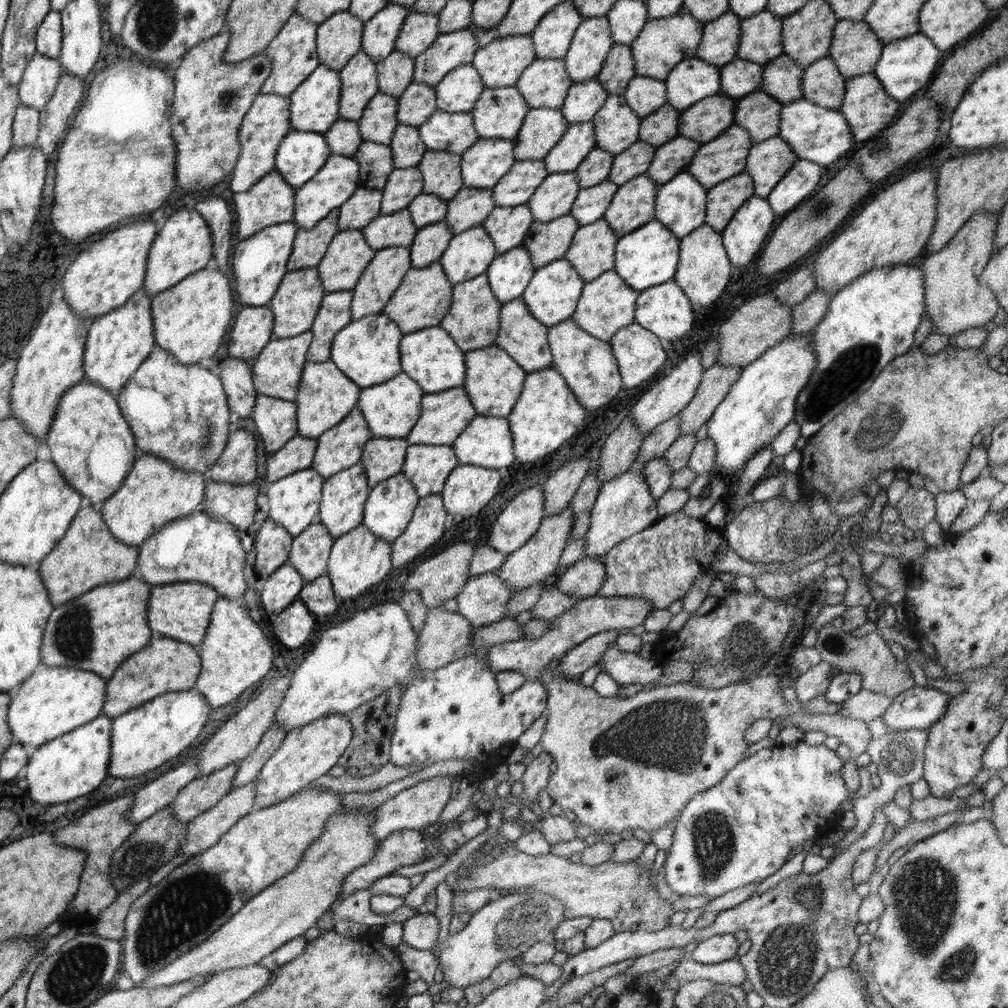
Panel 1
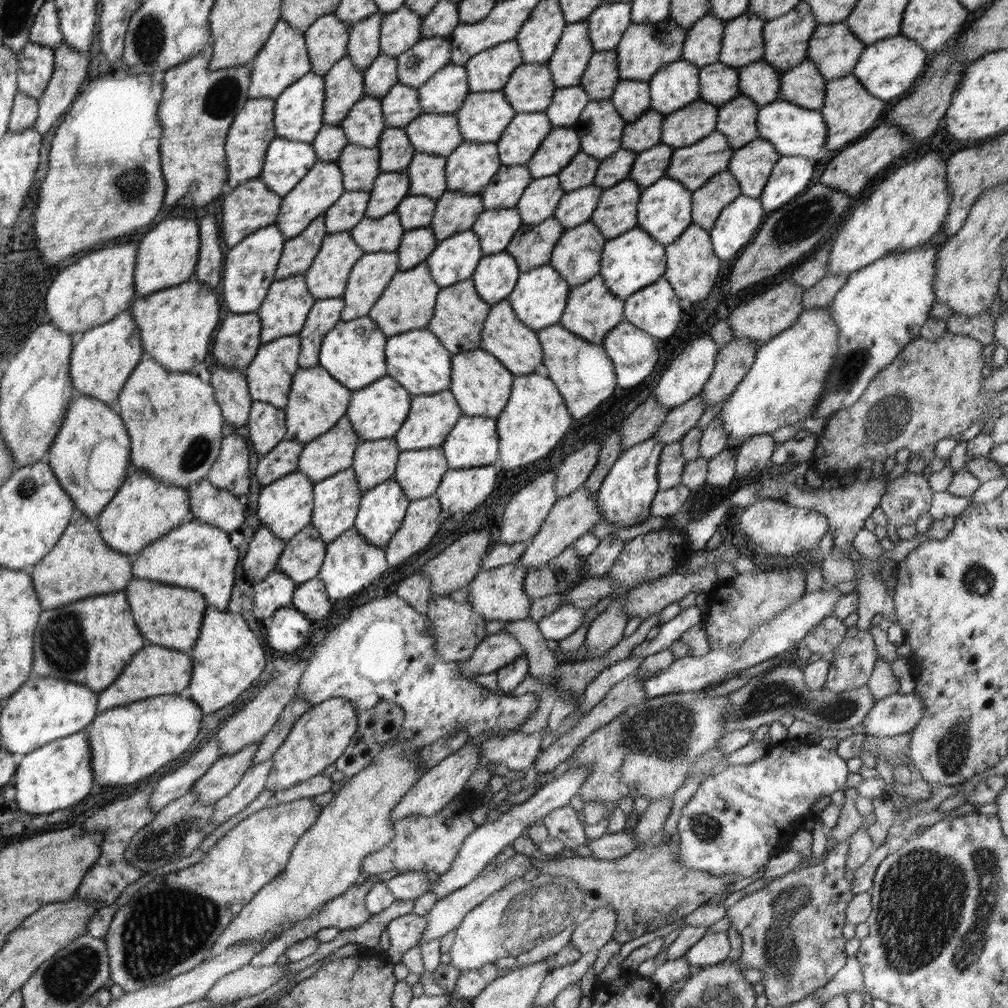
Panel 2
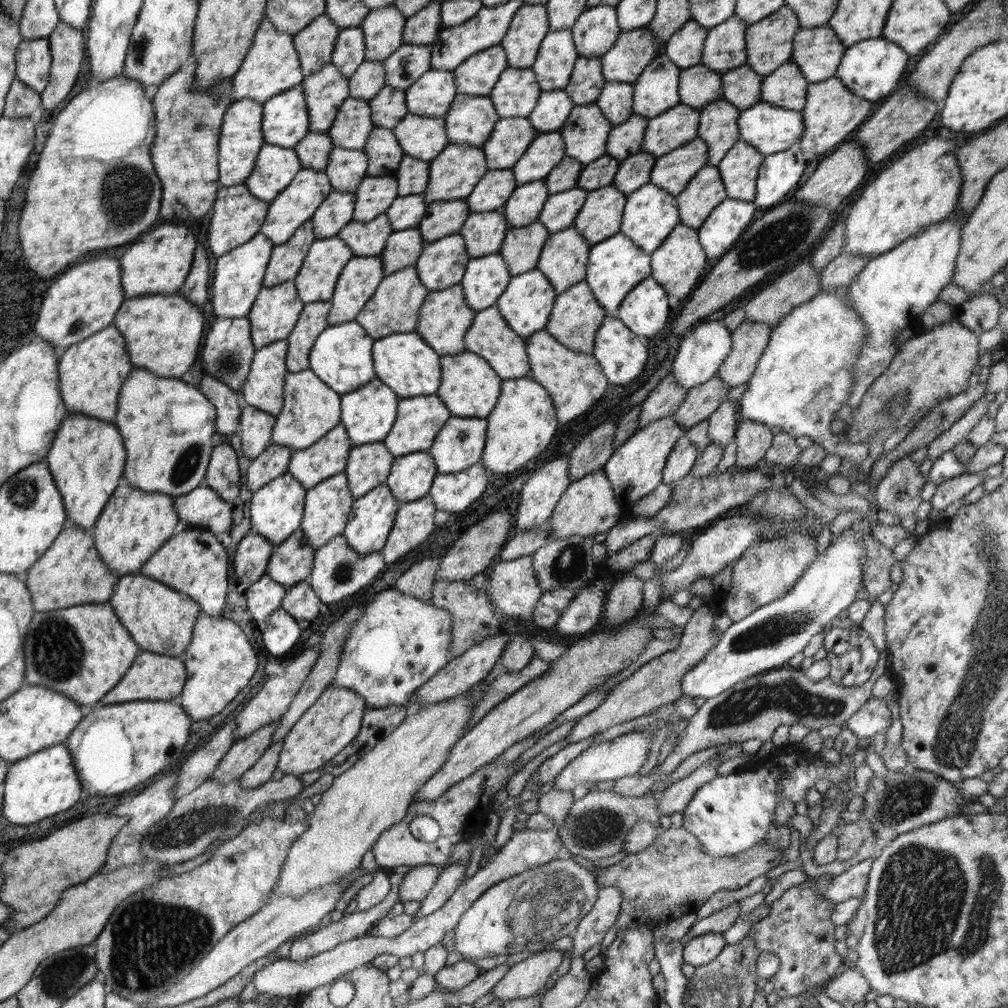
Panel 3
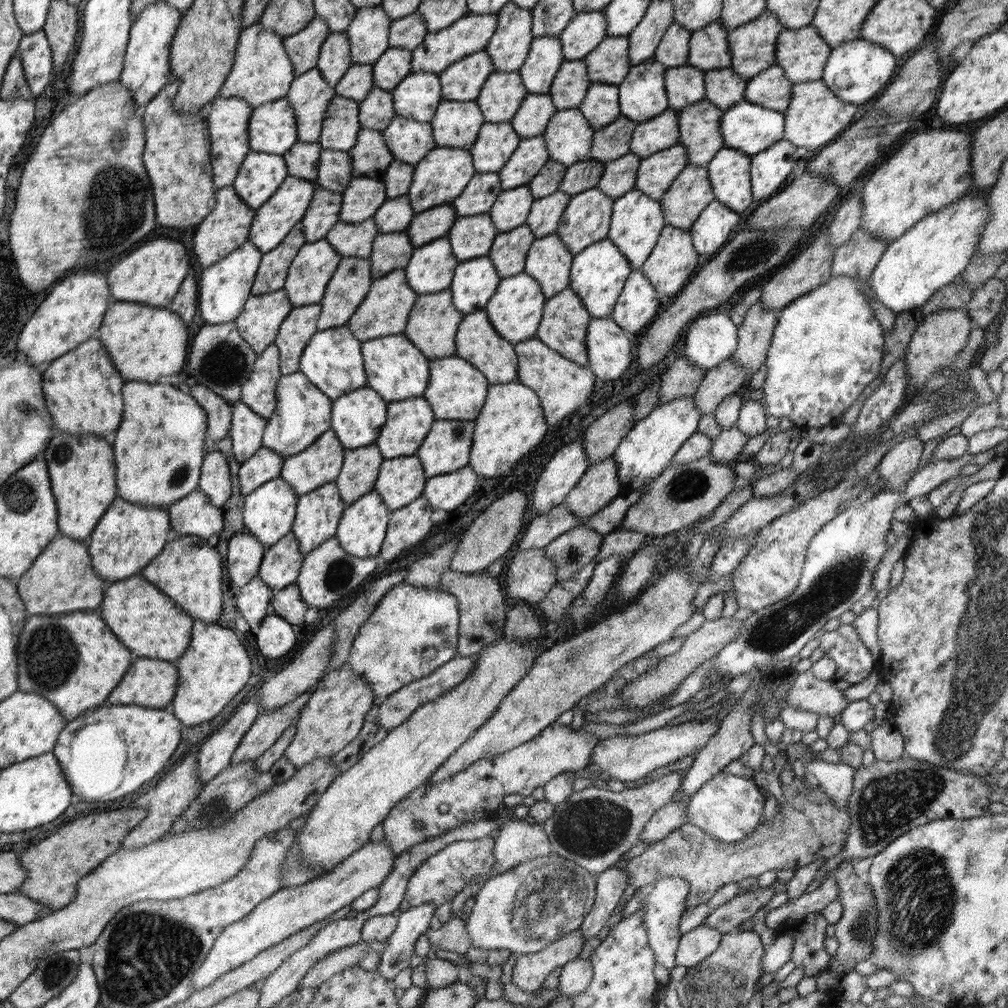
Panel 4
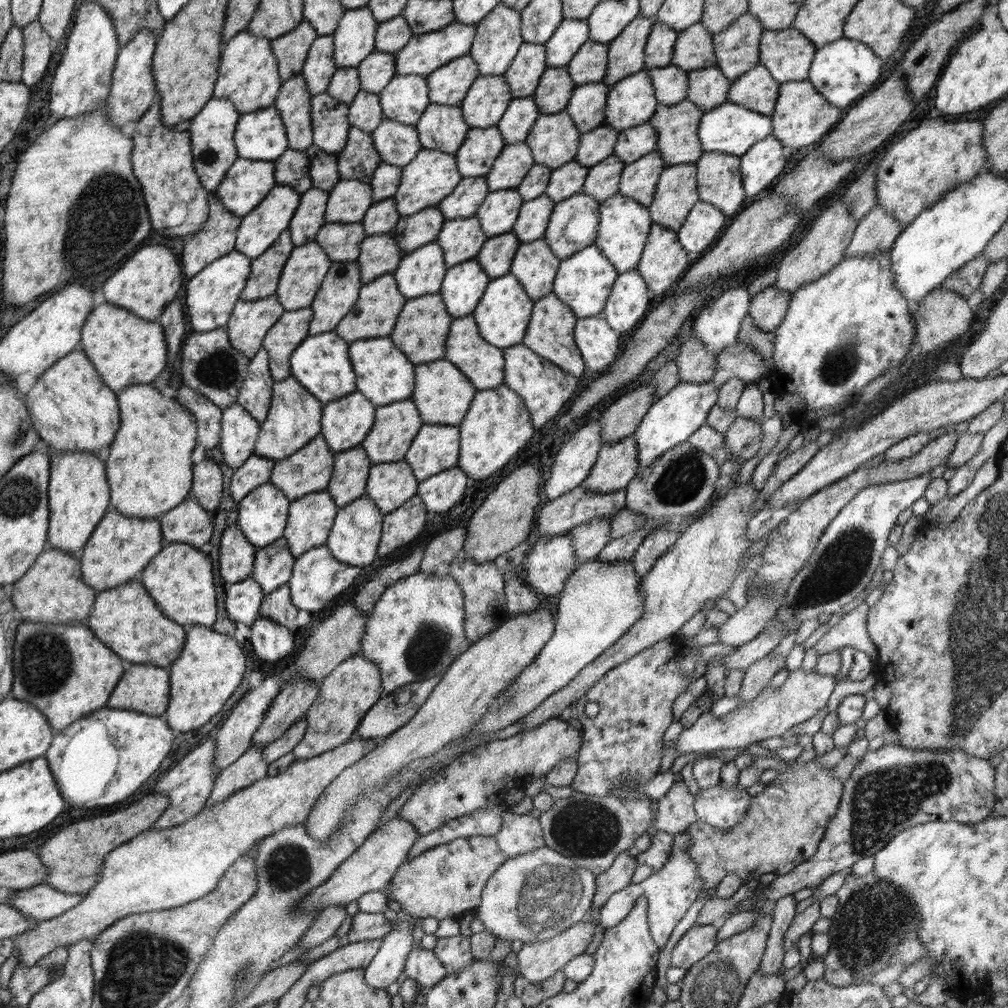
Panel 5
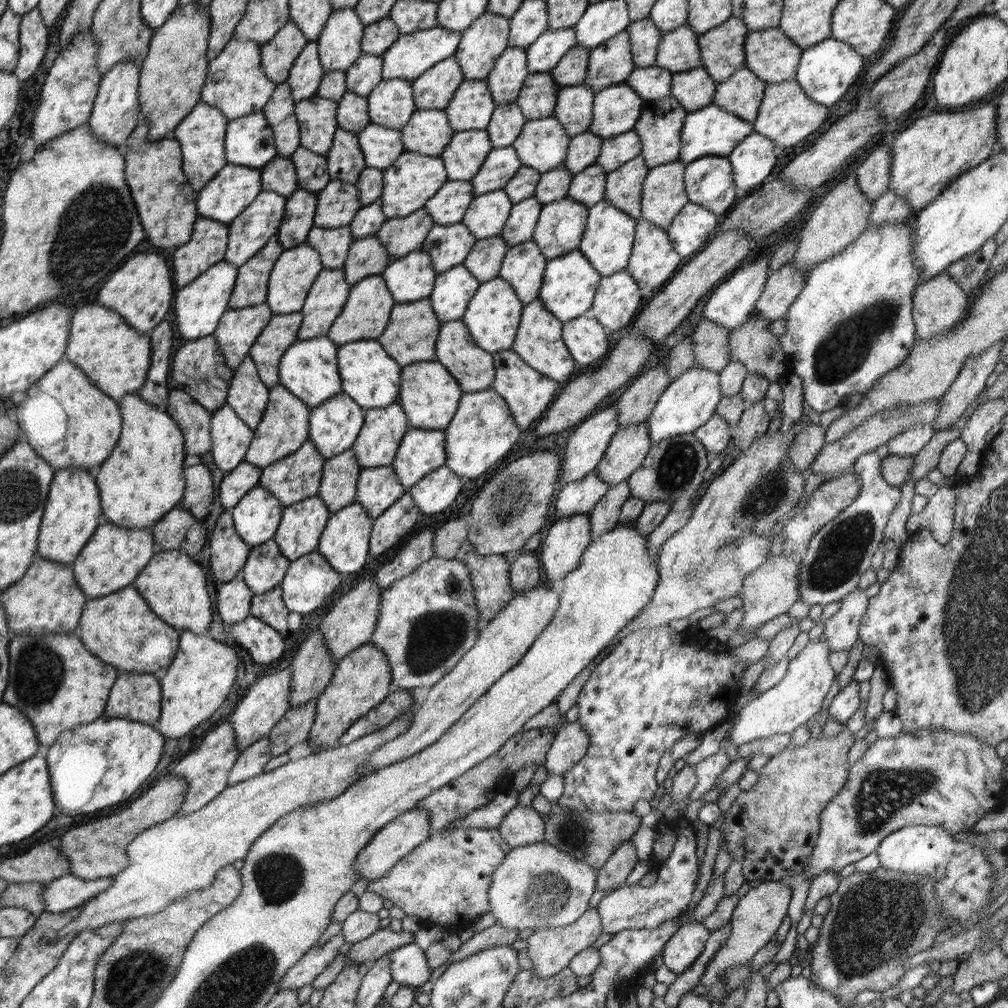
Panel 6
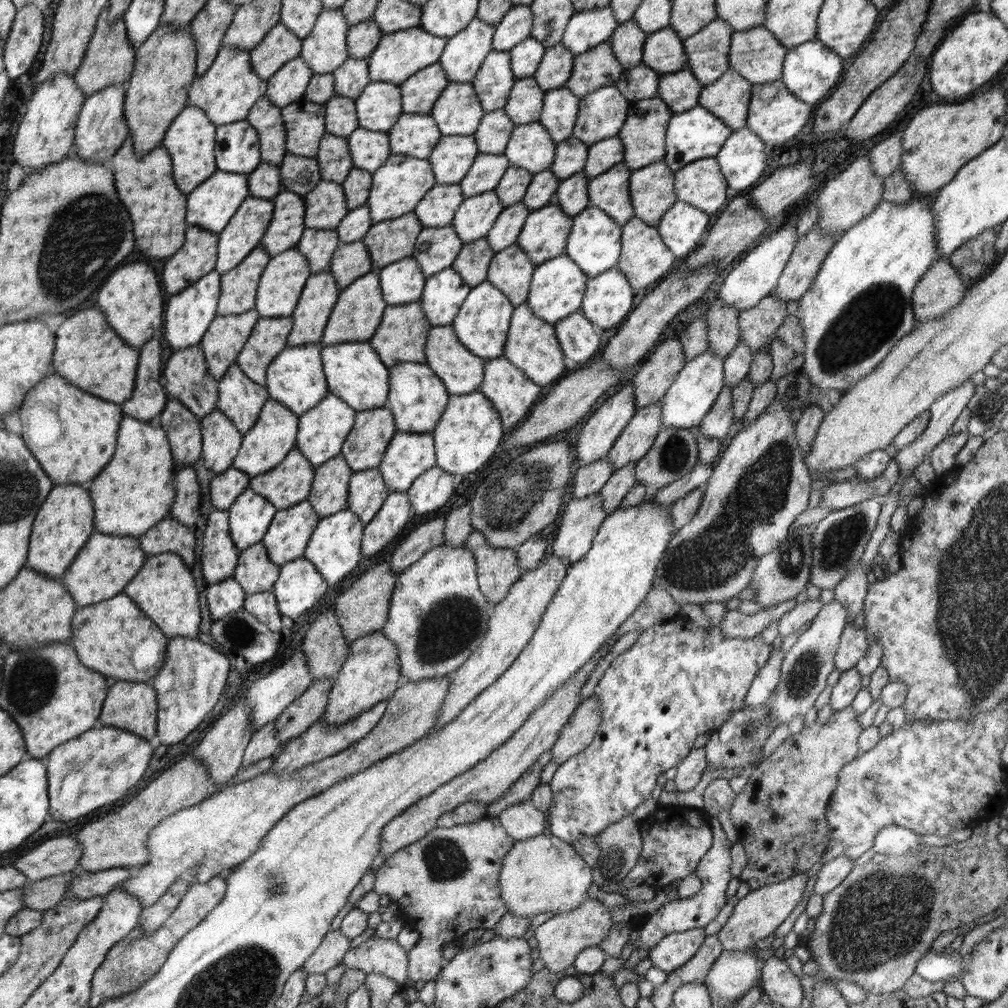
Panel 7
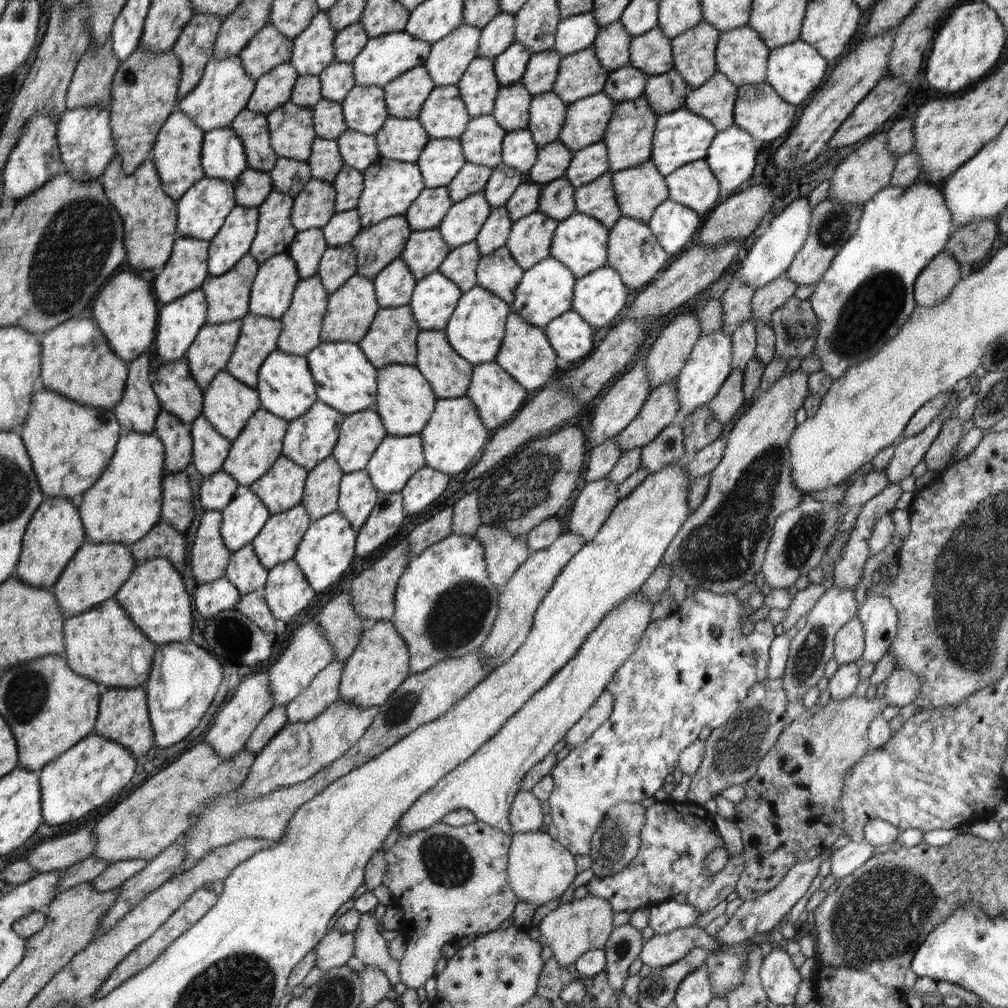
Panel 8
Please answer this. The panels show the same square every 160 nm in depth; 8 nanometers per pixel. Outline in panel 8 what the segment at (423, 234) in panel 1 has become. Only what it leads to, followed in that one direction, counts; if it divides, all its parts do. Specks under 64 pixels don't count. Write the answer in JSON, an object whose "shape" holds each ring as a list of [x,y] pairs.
{"shape":[[[350,243],[328,247],[320,259],[317,275],[322,281],[328,294],[332,294],[346,282],[348,278],[356,275],[357,264],[355,250]]]}

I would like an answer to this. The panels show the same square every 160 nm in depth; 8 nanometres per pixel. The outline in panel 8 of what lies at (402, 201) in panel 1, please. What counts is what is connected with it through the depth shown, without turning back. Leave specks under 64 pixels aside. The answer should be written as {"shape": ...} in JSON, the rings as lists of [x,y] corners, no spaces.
{"shape":[[[312,177],[306,186],[293,197],[290,222],[299,231],[320,229],[332,218],[335,212],[335,188]]]}

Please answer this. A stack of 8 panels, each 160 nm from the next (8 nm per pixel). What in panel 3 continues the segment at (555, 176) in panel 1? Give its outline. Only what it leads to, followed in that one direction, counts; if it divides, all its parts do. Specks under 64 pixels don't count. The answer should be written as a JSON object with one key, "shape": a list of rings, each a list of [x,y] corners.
{"shape":[[[545,179],[533,180],[517,186],[501,211],[510,227],[526,226],[537,220],[549,196]]]}

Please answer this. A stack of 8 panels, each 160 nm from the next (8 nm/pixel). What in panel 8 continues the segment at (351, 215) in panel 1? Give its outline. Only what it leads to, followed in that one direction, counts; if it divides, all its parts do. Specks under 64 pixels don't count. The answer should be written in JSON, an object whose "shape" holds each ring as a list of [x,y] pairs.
{"shape":[[[273,190],[258,207],[257,231],[249,250],[256,262],[263,263],[275,254],[288,252],[299,231],[290,222],[293,204],[292,196]]]}

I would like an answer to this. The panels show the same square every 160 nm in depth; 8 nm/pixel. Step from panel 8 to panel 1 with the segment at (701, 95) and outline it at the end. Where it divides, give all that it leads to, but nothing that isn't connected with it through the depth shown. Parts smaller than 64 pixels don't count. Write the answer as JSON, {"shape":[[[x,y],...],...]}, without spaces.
{"shape":[[[829,56],[821,57],[803,70],[803,98],[826,109],[840,111],[844,104],[846,79],[834,60]]]}

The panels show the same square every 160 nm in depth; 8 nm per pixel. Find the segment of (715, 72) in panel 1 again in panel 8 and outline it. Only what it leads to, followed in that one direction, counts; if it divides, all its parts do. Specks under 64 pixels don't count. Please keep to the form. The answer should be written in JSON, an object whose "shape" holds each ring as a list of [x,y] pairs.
{"shape":[[[603,91],[579,98],[576,103],[568,103],[568,112],[557,140],[574,153],[602,141],[607,122],[614,114],[617,103]]]}

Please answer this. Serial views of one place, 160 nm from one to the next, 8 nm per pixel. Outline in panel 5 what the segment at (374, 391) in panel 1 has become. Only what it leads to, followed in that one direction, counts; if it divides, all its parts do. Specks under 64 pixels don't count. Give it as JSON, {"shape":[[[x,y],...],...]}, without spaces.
{"shape":[[[354,391],[342,398],[327,402],[322,407],[321,431],[319,432],[332,453],[340,453],[358,447],[374,424],[376,404],[372,404],[361,392]]]}

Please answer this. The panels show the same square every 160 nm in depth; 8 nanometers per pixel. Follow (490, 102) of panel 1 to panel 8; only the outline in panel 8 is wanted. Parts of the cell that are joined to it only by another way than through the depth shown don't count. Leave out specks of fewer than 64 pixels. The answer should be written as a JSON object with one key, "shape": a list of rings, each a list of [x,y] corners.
{"shape":[[[389,116],[373,134],[380,157],[402,162],[417,162],[431,136],[417,118]]]}

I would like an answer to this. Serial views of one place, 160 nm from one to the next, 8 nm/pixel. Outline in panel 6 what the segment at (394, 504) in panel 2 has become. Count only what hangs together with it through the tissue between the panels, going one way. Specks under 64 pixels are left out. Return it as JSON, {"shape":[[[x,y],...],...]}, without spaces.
{"shape":[[[356,502],[330,513],[330,518],[320,535],[317,551],[336,572],[356,572],[362,566],[366,566],[366,562],[370,562],[369,540],[372,525],[370,515]]]}

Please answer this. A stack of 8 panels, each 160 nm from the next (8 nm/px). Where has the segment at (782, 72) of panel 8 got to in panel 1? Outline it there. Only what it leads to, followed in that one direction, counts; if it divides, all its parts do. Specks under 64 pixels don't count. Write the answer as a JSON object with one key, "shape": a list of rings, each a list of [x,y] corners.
{"shape":[[[918,32],[885,44],[873,68],[873,73],[882,83],[888,96],[901,103],[908,98],[914,99],[926,90],[941,61],[942,56],[938,48],[930,38]]]}

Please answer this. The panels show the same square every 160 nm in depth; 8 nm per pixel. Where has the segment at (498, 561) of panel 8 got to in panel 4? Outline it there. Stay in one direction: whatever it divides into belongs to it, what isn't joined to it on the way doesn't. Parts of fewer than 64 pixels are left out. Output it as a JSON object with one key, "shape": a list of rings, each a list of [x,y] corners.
{"shape":[[[448,569],[442,573],[439,590],[451,593],[458,601],[459,643],[457,652],[463,657],[477,654],[487,644],[503,638],[507,606],[504,604],[504,596],[500,592],[500,584],[496,577],[490,576],[485,570],[461,573]]]}

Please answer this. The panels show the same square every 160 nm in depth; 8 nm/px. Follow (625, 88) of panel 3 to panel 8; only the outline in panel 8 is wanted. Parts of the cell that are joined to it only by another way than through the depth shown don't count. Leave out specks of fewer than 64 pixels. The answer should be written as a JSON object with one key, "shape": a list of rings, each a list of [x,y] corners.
{"shape":[[[553,90],[531,100],[527,129],[532,140],[538,145],[556,141],[568,112],[567,104]]]}

